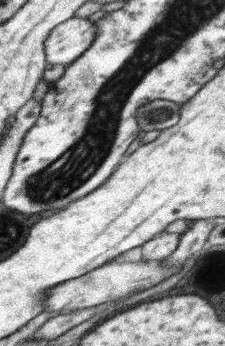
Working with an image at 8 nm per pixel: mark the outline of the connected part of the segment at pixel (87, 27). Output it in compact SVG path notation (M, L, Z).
M73 16L57 25L45 41L48 66L67 66L80 57L96 37L95 23L88 17Z

